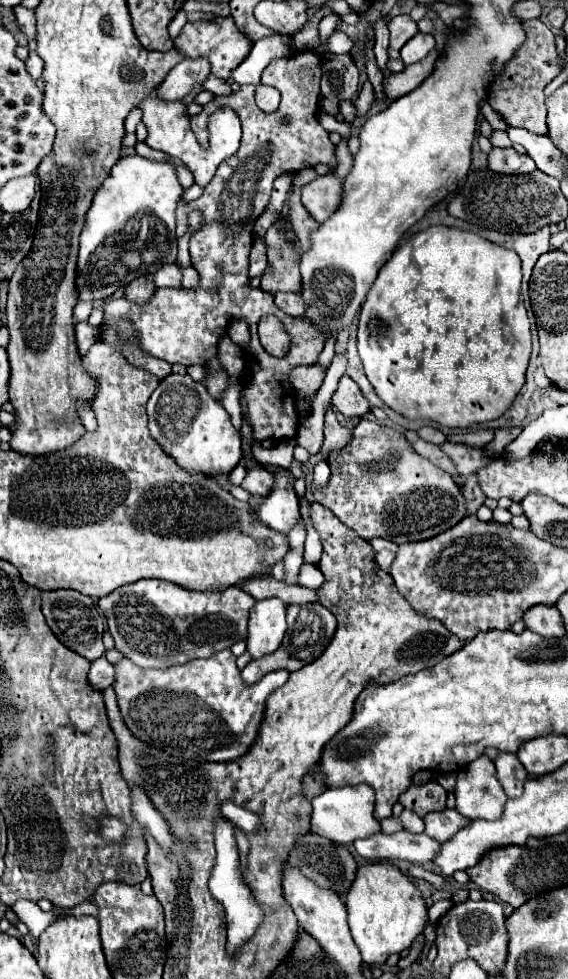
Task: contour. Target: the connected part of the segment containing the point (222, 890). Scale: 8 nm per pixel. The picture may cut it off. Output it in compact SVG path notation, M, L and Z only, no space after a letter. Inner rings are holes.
M218 821L214 829L214 841L216 841L216 863L212 867L212 875L208 881L210 893L214 899L218 899L224 909L226 909L226 921L228 921L228 951L234 953L238 951L254 933L256 927L262 923L262 907L256 903L252 897L252 891L244 883L244 877L240 873L240 859L238 859L238 847L236 839L232 833L232 823L230 821Z

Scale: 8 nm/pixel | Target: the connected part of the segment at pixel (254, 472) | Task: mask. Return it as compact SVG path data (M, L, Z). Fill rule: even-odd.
M260 467L248 469L246 477L242 481L242 489L250 491L252 495L262 495L262 497L266 497L270 493L272 485L274 485L274 477L266 469L260 469Z

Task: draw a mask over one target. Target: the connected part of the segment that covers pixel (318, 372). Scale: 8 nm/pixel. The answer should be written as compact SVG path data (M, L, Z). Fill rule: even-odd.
M318 363L306 365L306 367L302 365L300 369L292 369L290 381L292 381L294 389L298 391L298 395L300 395L302 399L312 399L312 397L316 397L318 389L322 387L322 381L324 381L324 377L326 377L324 371L326 371L326 369L320 367Z

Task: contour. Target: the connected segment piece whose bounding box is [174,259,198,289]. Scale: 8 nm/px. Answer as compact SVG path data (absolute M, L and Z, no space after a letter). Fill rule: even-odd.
M176 259L174 263L176 263L178 269L182 271L182 287L186 287L186 289L196 287L196 285L198 285L198 273L196 273L196 269L192 269L192 267L182 267L178 259Z

